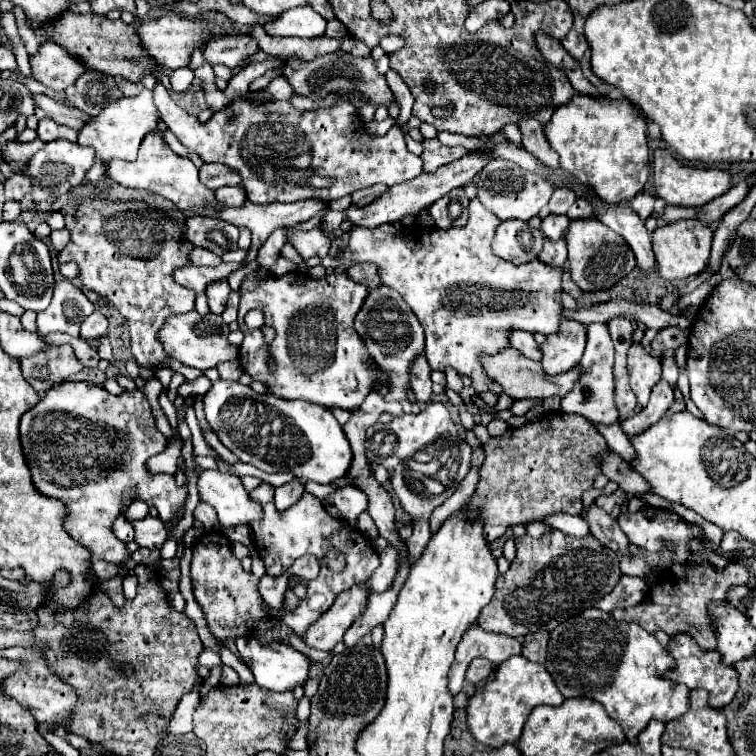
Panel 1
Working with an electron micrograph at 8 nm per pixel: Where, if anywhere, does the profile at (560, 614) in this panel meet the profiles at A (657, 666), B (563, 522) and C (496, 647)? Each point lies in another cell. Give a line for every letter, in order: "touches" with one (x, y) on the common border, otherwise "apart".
A: touches (571, 617)
B: touches (569, 535)
C: touches (497, 632)

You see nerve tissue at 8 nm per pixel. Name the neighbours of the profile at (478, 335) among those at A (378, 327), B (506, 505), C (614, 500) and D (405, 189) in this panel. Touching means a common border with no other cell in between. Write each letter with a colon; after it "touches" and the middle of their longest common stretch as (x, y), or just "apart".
A: touches (411, 311)
B: apart
C: apart
D: touches (377, 225)

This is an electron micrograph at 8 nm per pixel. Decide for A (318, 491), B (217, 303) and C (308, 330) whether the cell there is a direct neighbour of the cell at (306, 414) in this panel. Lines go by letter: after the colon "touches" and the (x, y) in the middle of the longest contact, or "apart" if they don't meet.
A: touches (317, 482)
B: apart
C: touches (299, 399)

